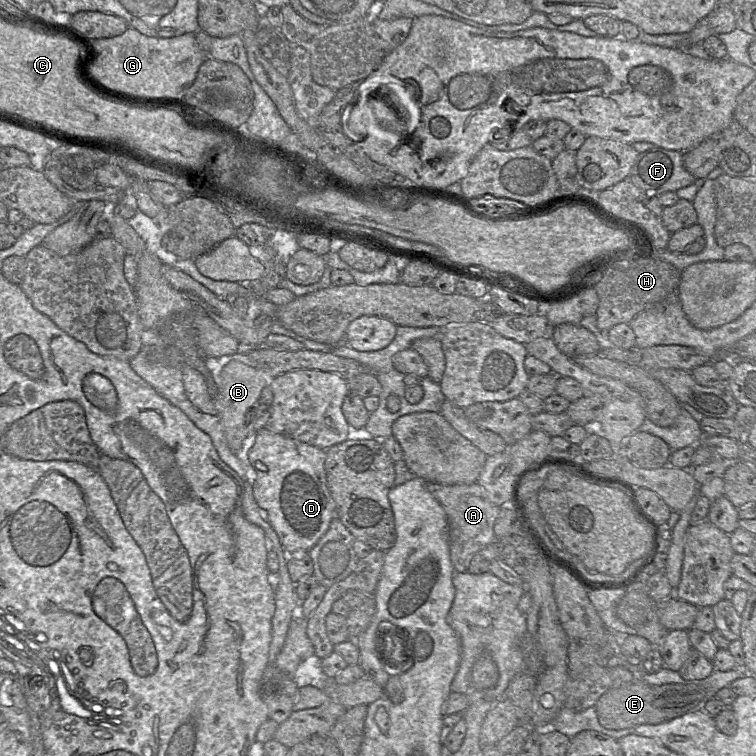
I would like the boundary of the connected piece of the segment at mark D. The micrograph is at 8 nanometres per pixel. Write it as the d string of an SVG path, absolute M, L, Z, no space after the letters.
M263 428L255 433L248 459L256 474L252 485L254 499L278 535L283 549L288 555L307 553L327 532L331 521L337 518L335 503L327 486L326 451Z

